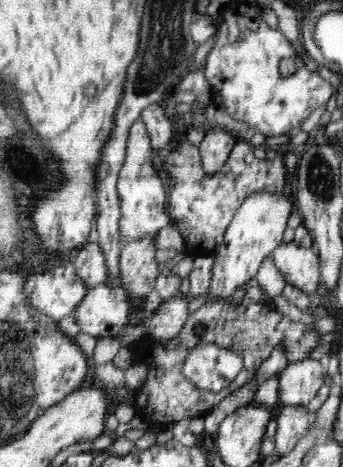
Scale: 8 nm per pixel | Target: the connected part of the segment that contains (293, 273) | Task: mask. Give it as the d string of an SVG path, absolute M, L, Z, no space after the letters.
M294 241L281 242L270 257L288 284L308 296L318 293L321 283L319 255L315 255L311 247L302 247Z

